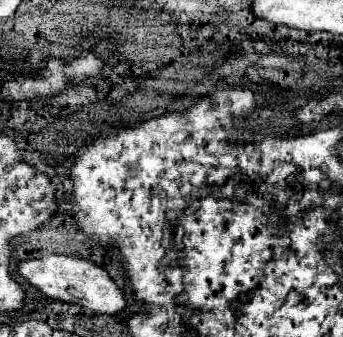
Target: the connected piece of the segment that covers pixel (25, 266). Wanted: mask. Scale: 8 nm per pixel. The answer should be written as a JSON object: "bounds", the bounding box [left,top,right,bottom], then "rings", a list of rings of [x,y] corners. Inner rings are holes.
{"bounds":[18,255,126,315],"rings":[[[48,255],[38,259],[24,259],[18,261],[18,273],[36,287],[42,295],[58,301],[68,301],[82,305],[94,313],[108,313],[114,315],[120,309],[124,309],[126,301],[122,291],[114,285],[114,281],[108,277],[108,273],[102,267],[96,267],[88,261],[66,257],[66,255]]]}

